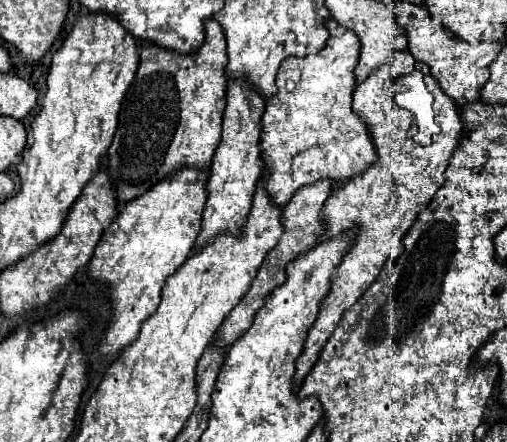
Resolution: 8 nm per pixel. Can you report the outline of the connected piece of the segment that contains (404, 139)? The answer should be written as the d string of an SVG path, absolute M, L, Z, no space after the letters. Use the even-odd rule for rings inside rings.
M398 50L394 52L392 62L386 62L380 68L372 70L370 76L354 90L352 108L368 124L370 136L378 152L378 160L366 172L354 176L346 184L338 184L324 202L326 232L320 236L320 240L328 240L336 236L340 230L356 226L356 242L352 244L348 254L344 254L342 264L336 268L332 276L330 294L320 304L320 314L314 326L310 328L304 352L296 362L296 388L302 384L306 374L316 364L322 346L328 342L344 310L356 304L356 300L370 288L370 284L378 278L380 268L386 264L386 260L396 259L404 252L402 244L404 234L414 224L416 216L430 204L436 190L444 184L444 170L458 146L462 122L454 104L452 104L452 120L442 122L442 132L434 136L434 142L430 146L420 146L418 142L414 142L414 134L418 128L414 124L412 112L396 104L396 94L404 90L400 82L402 76L400 72L412 68L420 70L426 68L426 64L416 62L408 50Z

